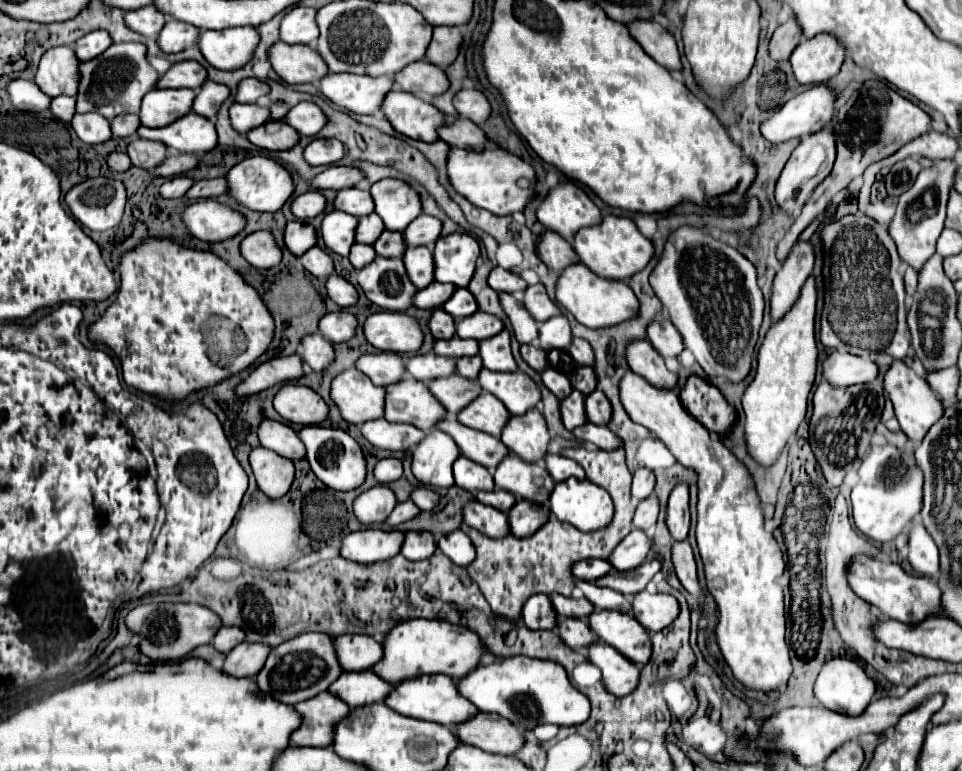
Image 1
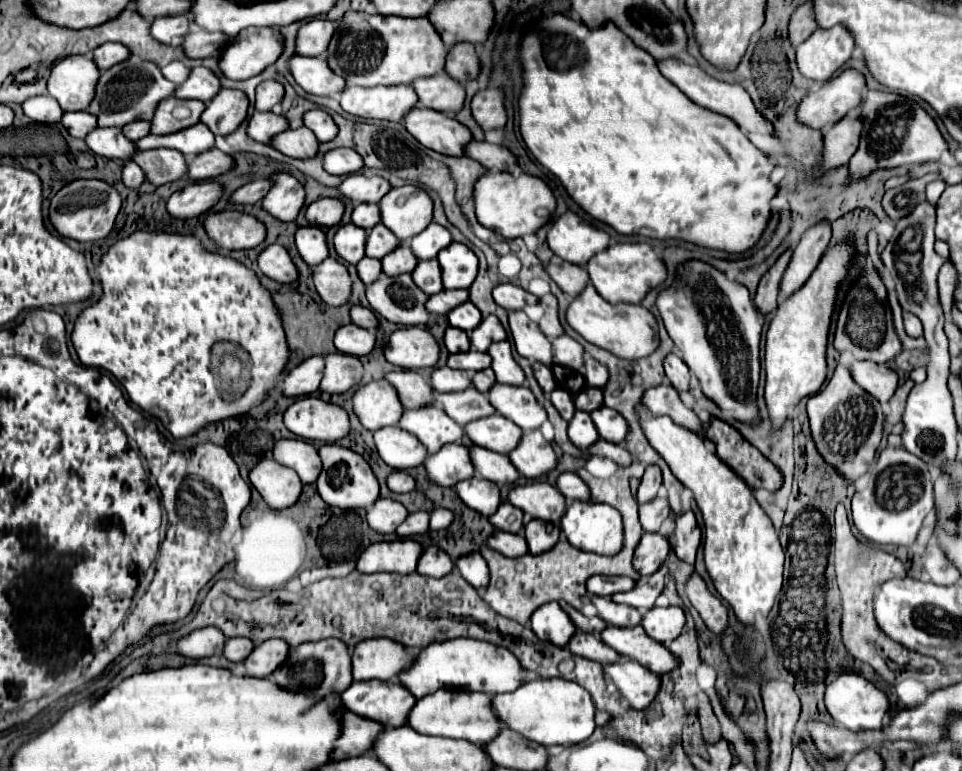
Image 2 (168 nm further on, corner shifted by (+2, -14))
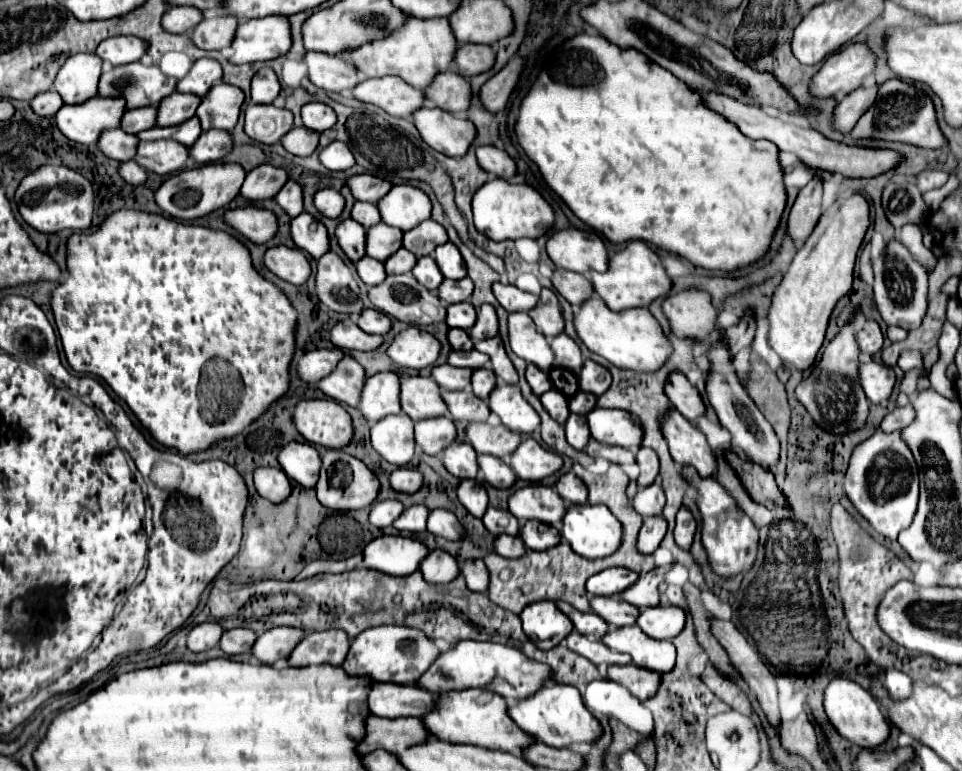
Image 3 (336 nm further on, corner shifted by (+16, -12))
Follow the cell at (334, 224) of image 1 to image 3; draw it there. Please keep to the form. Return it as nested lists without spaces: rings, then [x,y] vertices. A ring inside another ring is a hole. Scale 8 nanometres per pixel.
[[[344,219],[338,229],[336,229],[336,237],[340,247],[344,249],[344,253],[348,255],[350,261],[360,261],[366,255],[366,237],[364,237],[364,227],[354,221],[354,219]]]

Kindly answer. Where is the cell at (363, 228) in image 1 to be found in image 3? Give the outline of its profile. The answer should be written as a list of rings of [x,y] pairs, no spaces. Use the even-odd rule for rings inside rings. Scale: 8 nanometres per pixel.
[[[378,223],[368,229],[368,245],[366,253],[368,257],[374,257],[378,261],[386,261],[392,253],[396,253],[402,247],[402,229],[394,229],[386,223]]]

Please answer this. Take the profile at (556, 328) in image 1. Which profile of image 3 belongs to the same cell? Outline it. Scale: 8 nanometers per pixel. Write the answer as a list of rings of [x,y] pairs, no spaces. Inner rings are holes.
[[[560,333],[550,339],[550,347],[554,351],[555,367],[564,367],[574,373],[580,373],[584,359],[582,359],[582,351],[574,339],[570,339],[566,333]]]

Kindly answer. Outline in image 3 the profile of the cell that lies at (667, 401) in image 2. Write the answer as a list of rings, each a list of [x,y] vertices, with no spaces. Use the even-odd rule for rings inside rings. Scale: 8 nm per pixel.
[[[670,411],[662,421],[662,431],[676,463],[694,467],[700,477],[712,477],[716,473],[716,455],[696,425],[680,413]]]

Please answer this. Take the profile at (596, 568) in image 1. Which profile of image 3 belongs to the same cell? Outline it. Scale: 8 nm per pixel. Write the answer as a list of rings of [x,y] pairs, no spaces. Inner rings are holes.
[[[610,567],[602,573],[596,573],[588,579],[588,593],[590,595],[620,595],[628,587],[632,587],[638,581],[638,573],[624,569],[624,567]]]

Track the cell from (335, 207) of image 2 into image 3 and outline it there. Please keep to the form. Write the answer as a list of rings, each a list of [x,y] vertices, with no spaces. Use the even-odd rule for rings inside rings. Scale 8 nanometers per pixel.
[[[322,189],[322,191],[318,191],[314,195],[314,205],[318,207],[318,211],[322,215],[336,219],[344,211],[346,201],[344,201],[344,197],[336,189]]]

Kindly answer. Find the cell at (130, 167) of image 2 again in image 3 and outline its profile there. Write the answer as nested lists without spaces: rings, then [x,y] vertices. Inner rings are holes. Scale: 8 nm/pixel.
[[[126,161],[120,165],[120,175],[126,183],[130,185],[142,185],[148,179],[148,173],[144,171],[144,167],[140,167],[136,161]]]

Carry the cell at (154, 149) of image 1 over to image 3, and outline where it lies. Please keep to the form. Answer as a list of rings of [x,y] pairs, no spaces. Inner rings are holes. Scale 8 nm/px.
[[[172,139],[168,141],[140,141],[138,153],[134,157],[136,163],[140,163],[146,171],[166,175],[182,169],[186,161],[190,159],[190,151],[186,145],[176,143]]]

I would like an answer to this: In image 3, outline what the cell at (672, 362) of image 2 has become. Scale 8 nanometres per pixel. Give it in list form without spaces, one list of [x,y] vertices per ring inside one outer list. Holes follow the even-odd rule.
[[[674,371],[670,375],[668,385],[666,385],[666,395],[668,395],[672,407],[694,425],[706,413],[706,407],[704,407],[704,401],[700,397],[698,389],[692,387],[688,383],[688,379],[678,371]]]

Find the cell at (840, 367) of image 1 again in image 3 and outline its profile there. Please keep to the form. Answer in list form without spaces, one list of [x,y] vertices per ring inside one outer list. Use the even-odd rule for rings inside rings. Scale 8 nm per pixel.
[[[870,361],[860,365],[860,381],[866,391],[866,397],[878,405],[890,399],[896,385],[896,375],[890,367]]]

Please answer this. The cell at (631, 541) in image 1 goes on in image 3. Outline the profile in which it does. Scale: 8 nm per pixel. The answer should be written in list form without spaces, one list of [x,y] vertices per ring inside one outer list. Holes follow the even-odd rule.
[[[662,515],[658,517],[648,517],[644,519],[644,525],[640,529],[640,535],[638,535],[638,549],[640,553],[654,553],[660,545],[660,541],[664,539],[668,531],[668,523]]]

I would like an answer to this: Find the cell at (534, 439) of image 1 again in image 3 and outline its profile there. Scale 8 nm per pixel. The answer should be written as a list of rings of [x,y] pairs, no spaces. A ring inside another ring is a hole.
[[[528,437],[510,455],[510,465],[520,479],[540,481],[554,475],[562,467],[562,457],[554,451],[542,449],[532,437]]]

